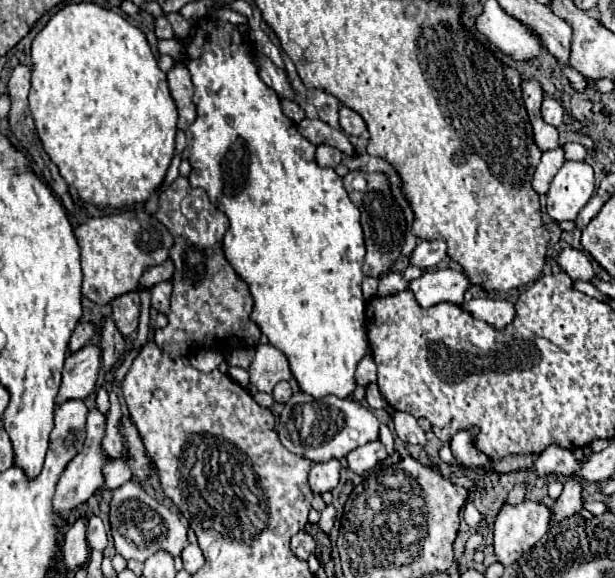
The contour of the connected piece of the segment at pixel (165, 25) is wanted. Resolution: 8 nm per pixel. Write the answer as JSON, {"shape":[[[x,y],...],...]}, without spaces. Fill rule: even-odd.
{"shape":[[[154,21],[154,33],[156,37],[162,41],[162,39],[172,39],[172,25],[168,21]]]}

